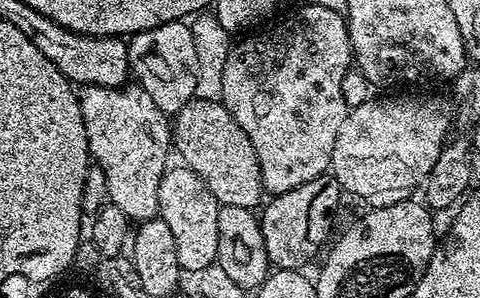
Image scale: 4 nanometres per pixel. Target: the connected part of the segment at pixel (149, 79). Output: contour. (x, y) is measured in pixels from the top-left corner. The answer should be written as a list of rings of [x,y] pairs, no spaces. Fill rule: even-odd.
[[[173,20],[152,30],[138,32],[128,42],[131,73],[139,87],[151,95],[152,102],[167,116],[174,116],[195,97],[199,78],[196,42],[189,23]]]

